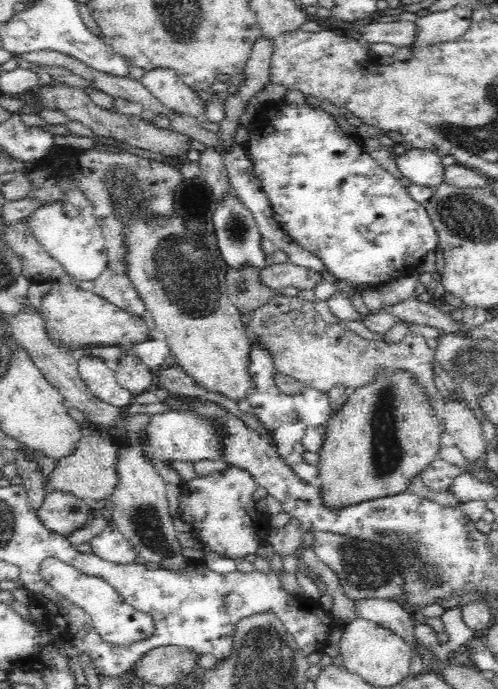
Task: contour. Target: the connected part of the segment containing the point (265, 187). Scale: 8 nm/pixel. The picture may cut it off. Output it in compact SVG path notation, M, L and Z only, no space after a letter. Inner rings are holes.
M283 101L272 102L264 108L264 111L258 116L258 124L250 126L249 134L252 138L248 142L247 151L253 162L253 173L261 182L262 192L267 196L270 203L272 217L275 224L285 235L287 240L298 245L298 248L306 250L308 253L314 254L317 258L326 264L327 270L337 279L336 294L327 300L330 311L342 320L361 320L358 310L353 306L351 298L355 294L359 294L359 287L362 289L382 287L398 279L401 274L408 270L413 270L420 265L423 257L429 251L435 251L439 243L439 234L432 224L428 211L423 203L414 201L408 193L408 188L395 178L388 170L385 170L380 164L370 156L360 143L360 138L349 136L338 126L335 117L328 113L322 106L314 108L310 104L286 104Z

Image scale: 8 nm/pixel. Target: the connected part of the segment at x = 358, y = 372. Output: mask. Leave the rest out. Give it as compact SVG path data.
M274 296L266 304L258 305L250 310L248 314L243 314L244 318L248 318L244 322L244 333L248 340L257 342L265 352L269 352L271 361L275 369L280 374L288 375L299 382L306 391L322 390L328 392L336 386L336 384L344 384L349 391L356 390L358 386L364 386L366 382L370 382L371 376L380 367L404 367L408 371L412 371L416 375L416 381L425 386L433 403L437 400L434 396L438 392L438 388L434 385L433 374L431 371L431 360L434 359L435 349L428 347L424 339L418 337L411 338L410 335L401 342L392 342L388 344L384 340L365 340L344 328L343 325L330 324L326 322L314 308L315 302L310 300L300 300L296 296Z

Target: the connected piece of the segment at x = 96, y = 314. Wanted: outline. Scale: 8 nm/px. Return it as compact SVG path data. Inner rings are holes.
M60 282L53 284L48 294L41 298L38 306L44 315L45 328L52 342L67 350L83 347L86 343L131 346L134 343L148 341L148 334L154 328L144 316L131 314L101 296L79 290L72 284Z

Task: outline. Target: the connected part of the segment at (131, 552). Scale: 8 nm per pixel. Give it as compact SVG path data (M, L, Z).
M114 523L91 540L91 549L102 559L115 563L134 563L138 554Z

